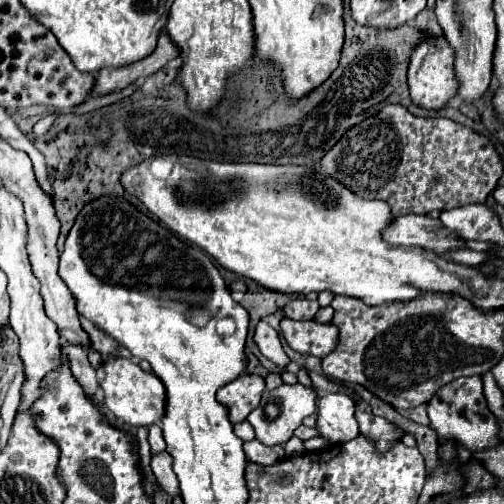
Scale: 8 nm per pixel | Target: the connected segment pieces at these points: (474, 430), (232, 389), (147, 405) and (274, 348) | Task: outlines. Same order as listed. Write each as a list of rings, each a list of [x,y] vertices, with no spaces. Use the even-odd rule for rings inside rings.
[[[459,377],[447,385],[443,385],[429,401],[427,413],[431,419],[431,427],[437,431],[439,437],[453,437],[465,445],[465,449],[481,451],[491,449],[499,443],[497,433],[499,425],[495,421],[495,415],[489,411],[487,401],[483,397],[483,385],[481,377]]]
[[[241,373],[235,381],[227,383],[217,391],[217,401],[227,407],[229,421],[235,425],[245,421],[247,415],[259,405],[263,389],[265,389],[263,377]]]
[[[107,357],[103,359],[105,379],[101,381],[103,389],[103,403],[119,421],[125,421],[133,427],[147,427],[151,423],[161,421],[161,413],[165,411],[165,387],[161,385],[159,377],[153,373],[145,373],[135,361],[127,357]]]
[[[261,320],[255,329],[255,335],[253,335],[253,341],[257,343],[259,351],[271,359],[273,363],[285,367],[289,363],[289,357],[285,355],[283,347],[281,347],[281,341],[279,341],[279,335],[277,331],[273,329],[266,321]]]

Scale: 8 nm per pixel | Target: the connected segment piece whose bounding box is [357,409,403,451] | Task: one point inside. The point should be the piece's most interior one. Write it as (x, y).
(384, 434)

